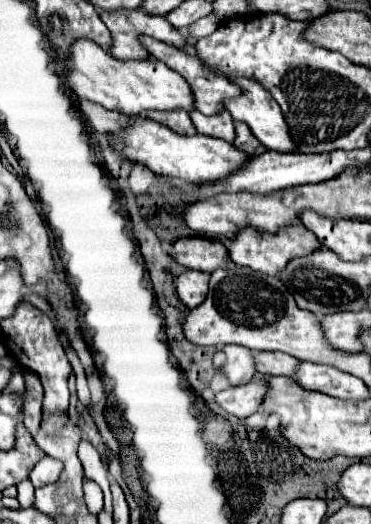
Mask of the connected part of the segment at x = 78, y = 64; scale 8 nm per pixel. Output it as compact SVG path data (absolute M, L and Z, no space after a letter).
M77 39L65 55L65 75L73 93L81 99L103 105L125 115L139 115L149 109L193 109L193 93L183 77L165 67L161 61L149 59L115 59L89 39Z

